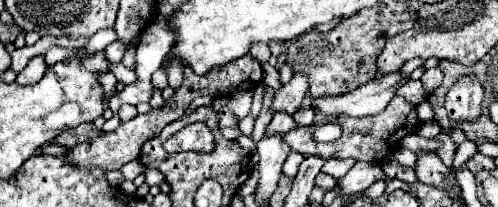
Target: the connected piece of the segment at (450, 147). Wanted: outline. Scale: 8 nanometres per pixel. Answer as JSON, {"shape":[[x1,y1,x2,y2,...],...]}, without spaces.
{"shape":[[439,133,437,137,435,137,439,143,441,143,441,147,437,149,437,155,441,157,441,161,447,165,447,167,451,167,451,163,453,163,453,155,455,155,455,149,457,149,457,145,445,135,445,133]]}

